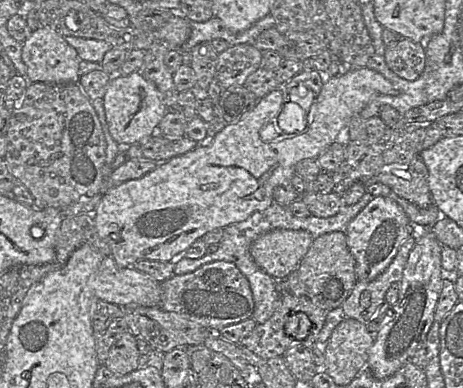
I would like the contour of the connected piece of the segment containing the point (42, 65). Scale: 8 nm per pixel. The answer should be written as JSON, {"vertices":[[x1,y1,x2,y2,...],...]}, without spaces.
{"vertices":[[39,27,22,43,22,60,29,83,77,83,79,57,63,36]]}

